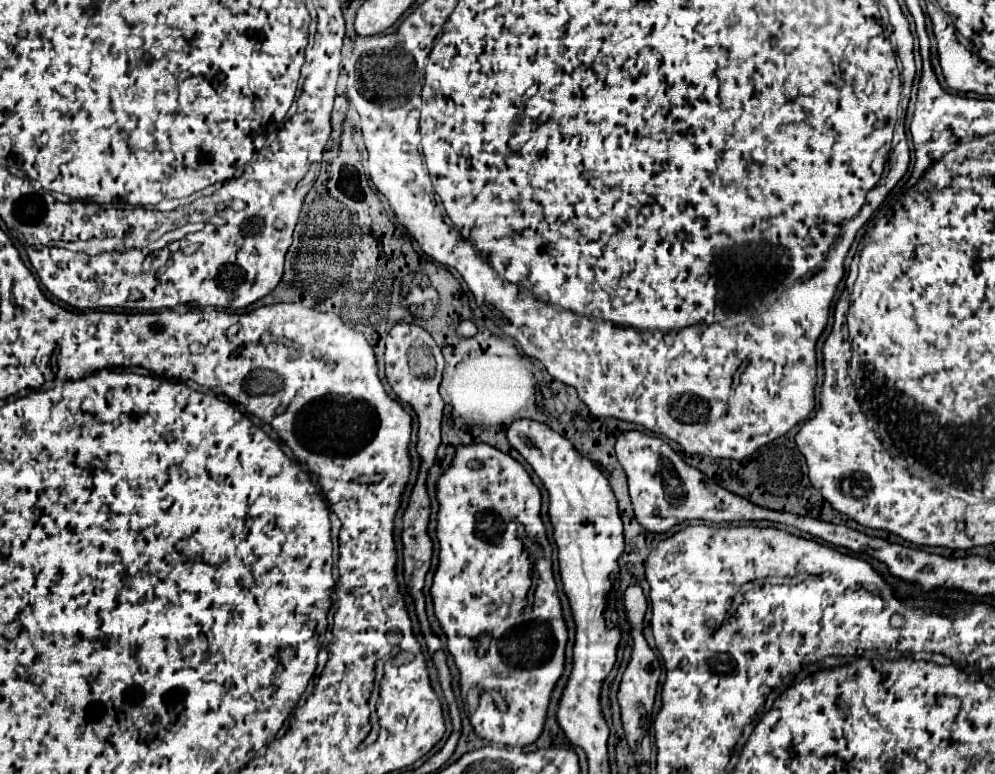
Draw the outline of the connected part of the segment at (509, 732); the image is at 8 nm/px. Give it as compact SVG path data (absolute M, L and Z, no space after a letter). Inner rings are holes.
M470 443L456 445L450 465L436 481L436 499L436 537L440 541L440 553L430 597L436 619L446 633L448 651L460 671L460 685L466 689L480 689L478 707L476 713L470 715L470 725L476 735L486 741L508 747L526 747L542 733L552 687L564 669L564 647L568 641L568 629L562 619L562 605L552 575L552 547L540 519L540 489L532 483L528 471L508 453L502 453L488 443ZM522 535L534 539L542 549L542 557L536 563L538 585L534 589L530 613L524 613L524 599L528 599L534 563L524 557L524 545L522 551L508 551L508 537Z

